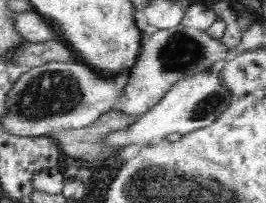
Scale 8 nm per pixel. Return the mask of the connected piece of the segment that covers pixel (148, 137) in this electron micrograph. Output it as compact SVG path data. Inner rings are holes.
M201 72L197 76L179 80L172 90L149 112L139 115L139 120L127 130L113 132L108 137L109 144L121 147L122 153L115 158L123 158L137 149L157 143L173 132L181 135L213 124L218 113L226 108L234 99L226 92L226 88L220 85L219 72Z

